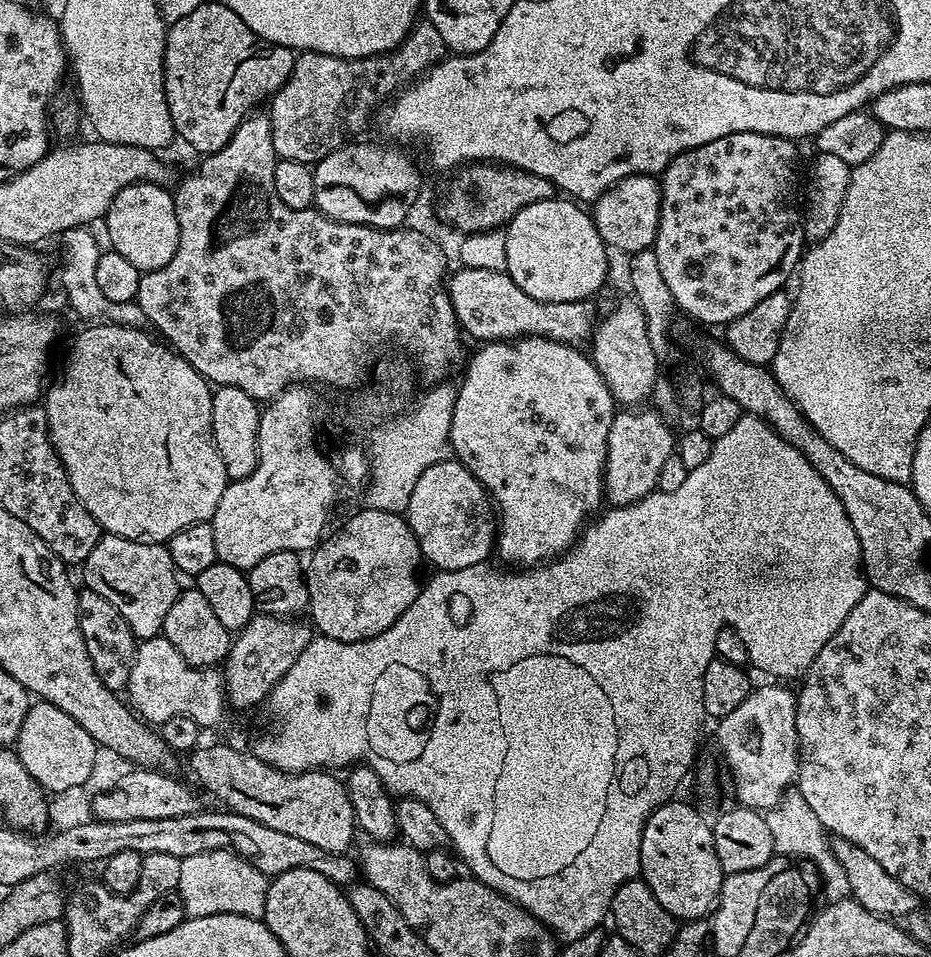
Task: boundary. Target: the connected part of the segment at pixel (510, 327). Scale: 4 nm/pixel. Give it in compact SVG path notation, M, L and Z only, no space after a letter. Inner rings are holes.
M463 266L457 267L457 272L447 277L448 297L454 306L456 321L460 323L465 337L473 336L476 342L491 342L493 340L518 340L521 336L541 336L554 342L562 342L571 346L580 346L584 340L591 337L592 329L598 320L598 312L591 308L588 300L574 302L542 302L538 298L530 298L508 277L507 271L474 270Z

